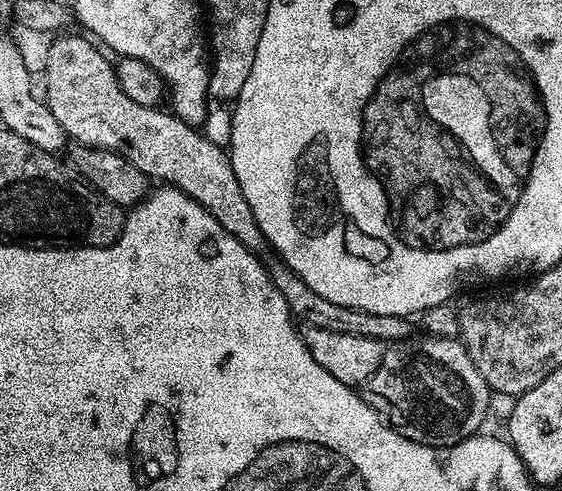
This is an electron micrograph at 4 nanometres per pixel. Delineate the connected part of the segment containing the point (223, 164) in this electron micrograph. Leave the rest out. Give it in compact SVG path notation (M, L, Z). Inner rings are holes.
M72 33L53 37L52 47L42 63L46 103L65 135L73 143L122 155L149 179L161 178L161 183L176 187L202 204L202 208L206 208L206 212L246 249L253 252L265 249L264 233L258 228L258 220L254 220L254 212L250 212L250 204L246 204L246 196L242 196L229 151L199 134L195 125L184 122L167 109L143 106L130 100L118 84L115 65L111 61L108 63L109 55L83 33Z

